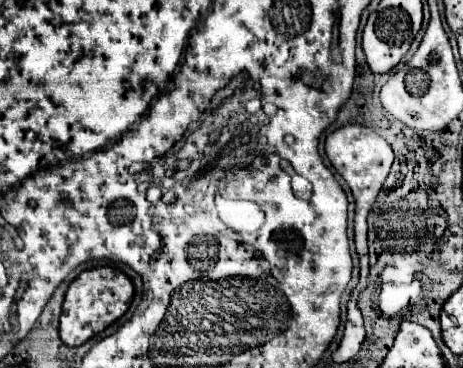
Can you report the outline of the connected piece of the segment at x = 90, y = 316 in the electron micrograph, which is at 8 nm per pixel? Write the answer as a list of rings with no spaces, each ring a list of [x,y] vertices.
[[[92,268],[82,272],[68,288],[64,298],[64,308],[60,316],[60,340],[70,346],[82,346],[92,336],[100,334],[104,328],[114,324],[130,306],[132,302],[132,282],[126,274],[114,268]]]

